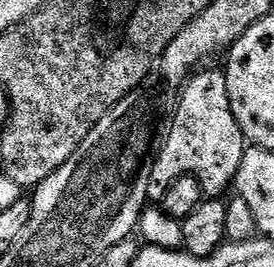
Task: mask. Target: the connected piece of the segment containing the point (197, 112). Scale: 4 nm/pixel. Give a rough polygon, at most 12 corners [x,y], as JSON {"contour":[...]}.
{"contour":[[224,72],[194,73],[151,167],[150,202],[180,177],[237,180],[247,142]]}

